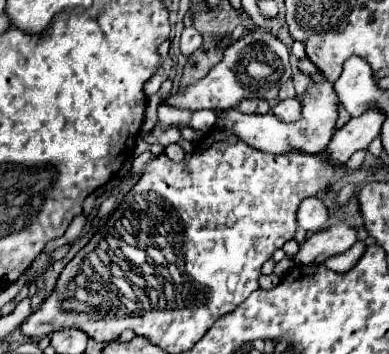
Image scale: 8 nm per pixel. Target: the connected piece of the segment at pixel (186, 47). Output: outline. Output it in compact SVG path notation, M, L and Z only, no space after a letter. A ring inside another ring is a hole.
M184 28L182 38L180 38L180 50L182 54L190 56L194 50L198 50L202 44L202 34L196 28Z

